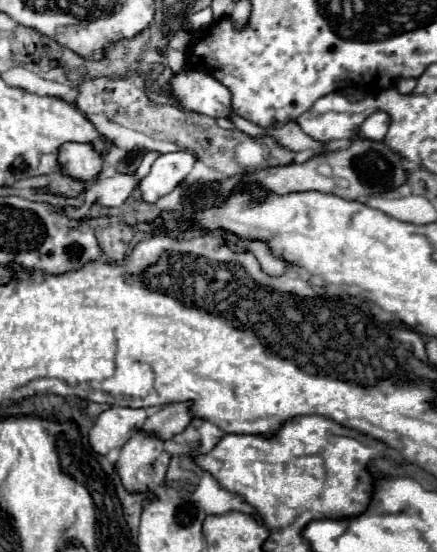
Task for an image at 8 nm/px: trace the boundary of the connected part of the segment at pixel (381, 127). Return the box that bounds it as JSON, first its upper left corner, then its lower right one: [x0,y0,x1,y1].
[358,112,390,140]

